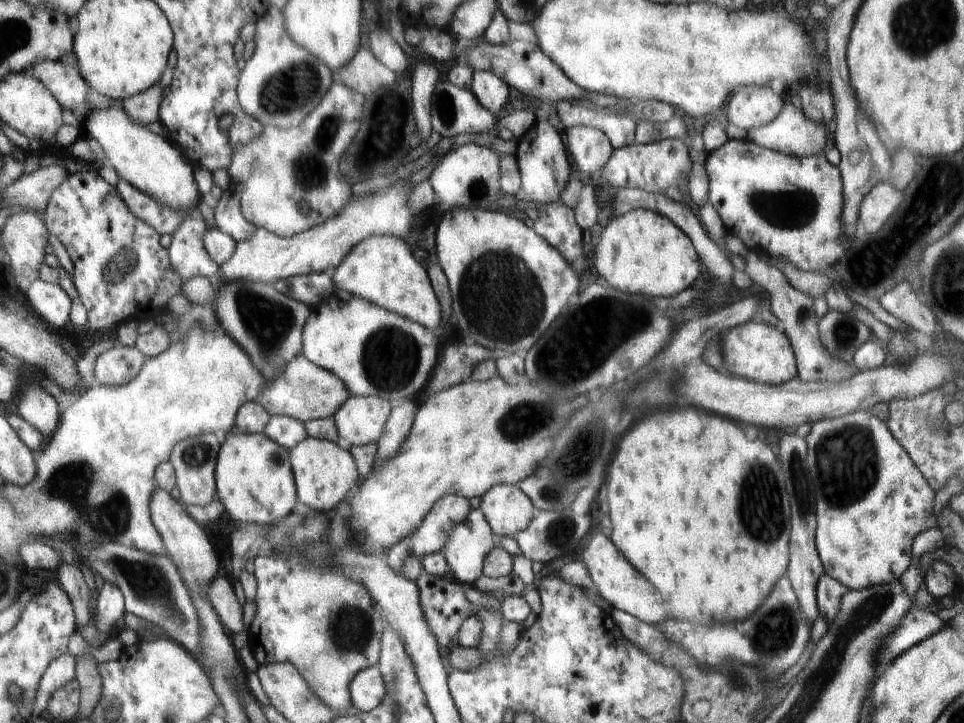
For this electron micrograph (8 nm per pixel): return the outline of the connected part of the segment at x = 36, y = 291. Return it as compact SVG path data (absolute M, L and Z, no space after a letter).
M41 278L33 281L28 290L29 299L38 317L50 322L54 330L64 334L66 326L70 328L72 320L72 298L68 292L54 282Z

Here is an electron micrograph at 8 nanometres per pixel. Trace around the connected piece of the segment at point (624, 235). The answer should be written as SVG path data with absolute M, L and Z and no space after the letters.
M647 209L630 210L615 216L598 237L592 271L621 292L668 298L692 286L700 276L700 258L694 242L660 213Z

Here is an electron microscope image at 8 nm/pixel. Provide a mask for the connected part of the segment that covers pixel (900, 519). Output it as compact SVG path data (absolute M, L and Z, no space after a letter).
M858 410L838 418L826 418L812 423L812 430L810 434L806 436L806 444L808 446L807 456L807 468L808 468L808 480L812 482L812 492L815 493L817 516L817 530L815 533L815 544L817 552L822 562L824 572L827 576L838 580L840 584L844 584L849 591L860 591L869 587L875 587L876 585L889 583L892 584L894 580L899 580L906 568L910 566L910 550L912 550L912 540L916 534L924 532L925 530L936 528L939 525L936 524L936 516L932 512L934 508L934 492L930 486L930 482L920 472L915 462L908 458L906 454L907 450L904 450L898 442L896 437L890 434L891 430L886 428L886 424L882 420L878 420L876 416L866 410Z

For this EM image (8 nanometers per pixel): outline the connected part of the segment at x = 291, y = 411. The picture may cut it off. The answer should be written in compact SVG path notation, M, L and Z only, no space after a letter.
M300 354L284 368L282 374L278 374L278 378L273 378L270 384L265 384L258 402L271 416L288 416L304 423L332 417L336 410L347 403L346 398L348 389L339 377L319 368Z

